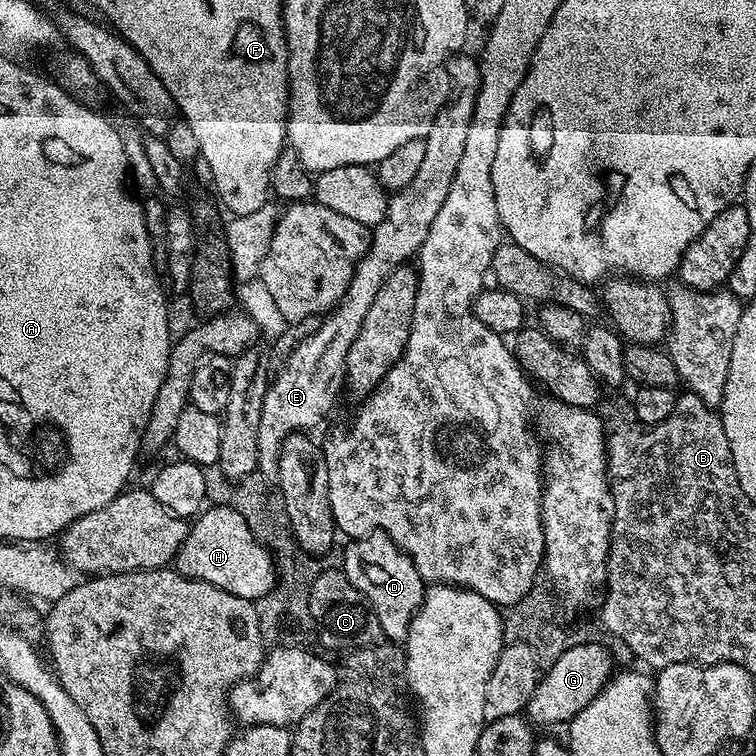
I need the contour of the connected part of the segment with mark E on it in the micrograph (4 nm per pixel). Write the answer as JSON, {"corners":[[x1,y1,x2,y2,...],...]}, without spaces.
{"corners":[[475,57,461,58,455,59,448,65,449,100,440,108,424,138,426,157,422,161,422,167,419,168,414,182,410,182,410,186,406,186,400,192,391,193,386,214,382,218,382,222,378,222,375,228,371,229,368,253,357,264,346,294,340,299,340,303,319,321,319,327,316,331,309,334,294,348,288,360,283,362,280,368,281,372,277,374,276,380,274,376,268,385,265,400,262,402,258,427,257,462,259,471,265,477,275,477,279,468,279,454,288,436,311,430,310,428,314,427,319,420,324,420,331,414,332,407,335,406,336,399,340,396,340,387,343,389,346,384,344,363,350,354,350,346,354,346,354,338,358,338,358,330,362,330,362,322,366,322,366,310,370,310,370,302,374,302,374,294,378,294,382,282,395,268,405,267,411,261,408,259,411,256,413,259,419,253,422,242,426,242,426,234,430,234,430,225,434,223,434,217,437,216,439,208,442,207,442,202,446,202,446,194,450,194,454,174,458,170,463,149,466,147,467,131,473,118,474,103,477,102,478,90,481,88,481,72,477,59]]}

